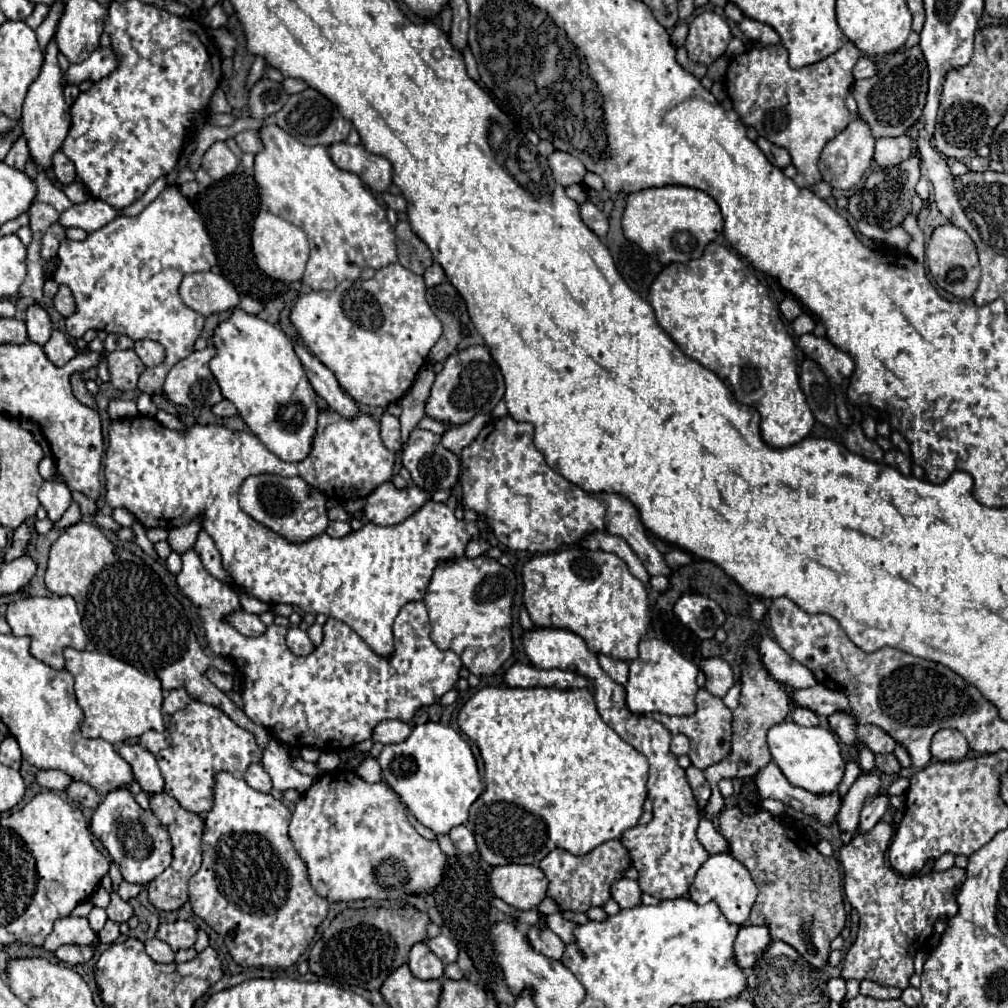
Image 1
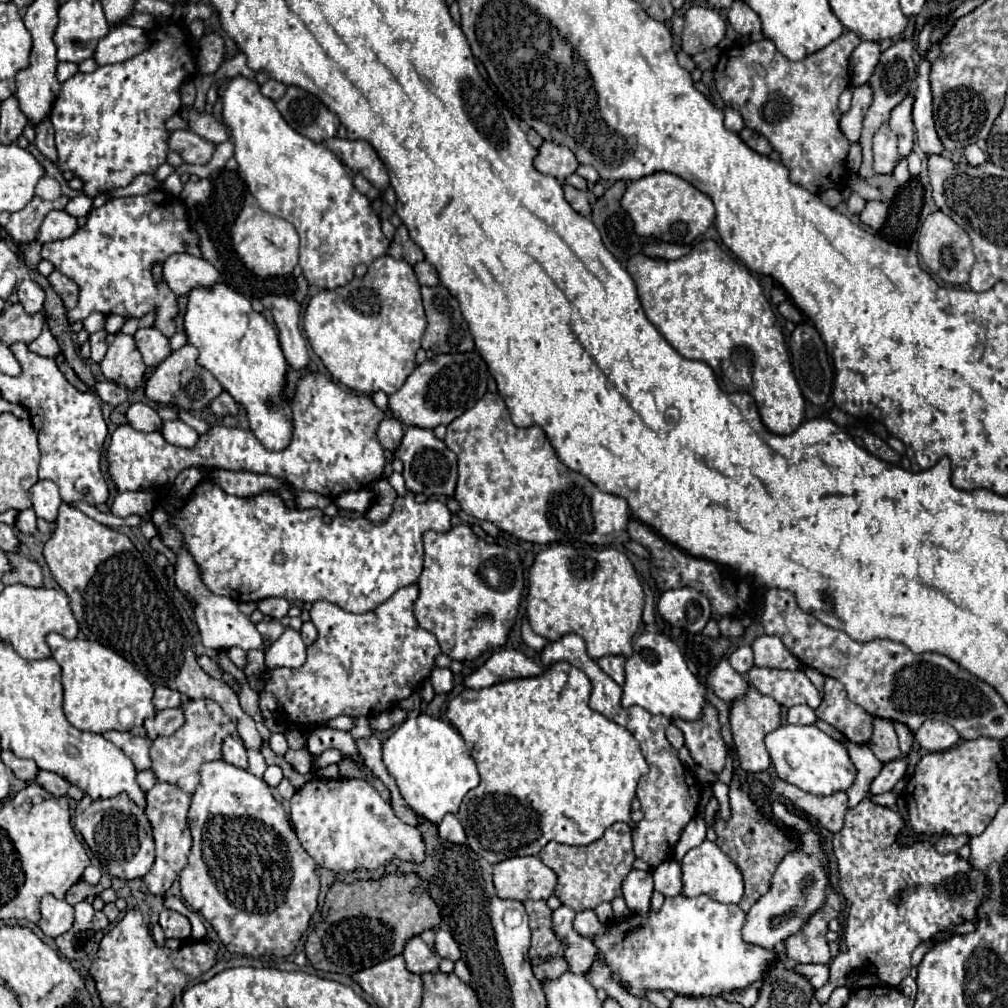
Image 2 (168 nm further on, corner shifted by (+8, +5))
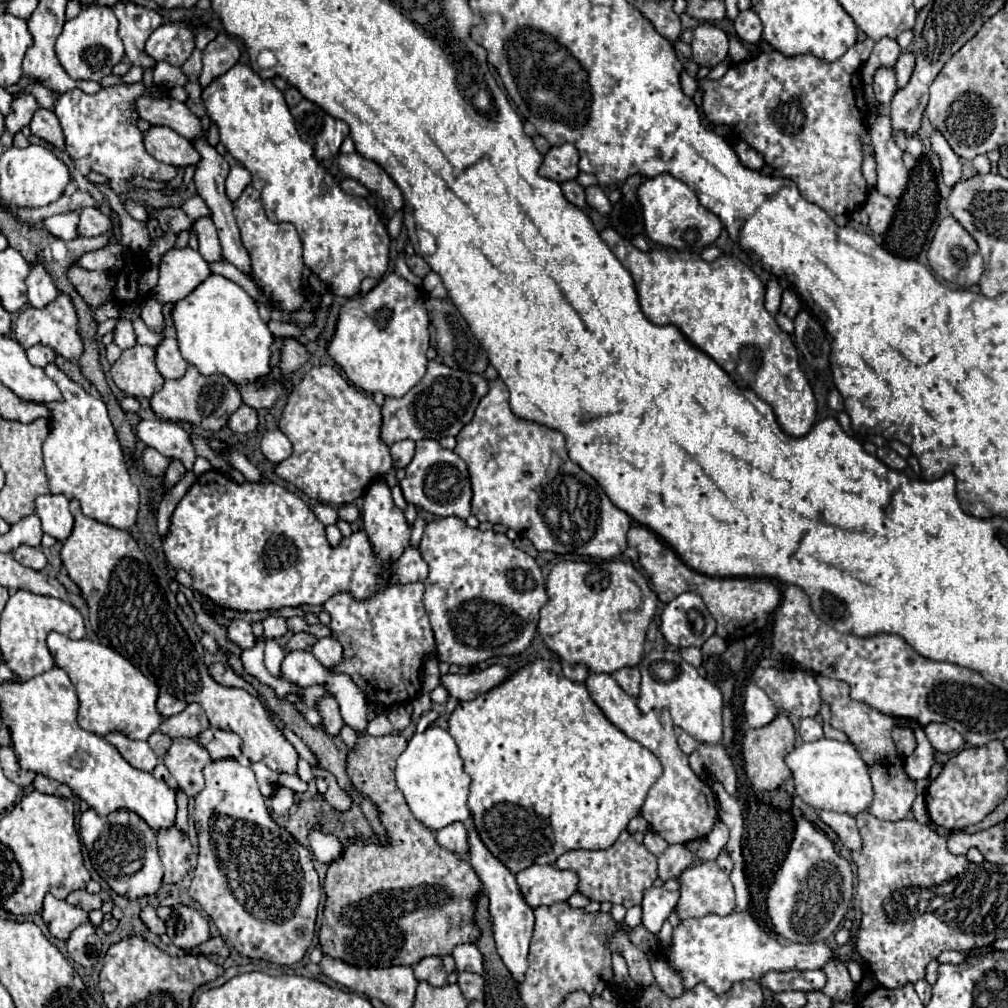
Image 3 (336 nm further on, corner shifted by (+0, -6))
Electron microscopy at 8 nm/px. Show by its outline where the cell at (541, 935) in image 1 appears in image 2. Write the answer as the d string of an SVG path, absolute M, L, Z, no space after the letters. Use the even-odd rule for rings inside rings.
M549 959L547 963L541 965L533 965L533 973L539 979L539 983L543 981L551 981L555 977L561 977L563 973L569 971L569 965L565 959Z

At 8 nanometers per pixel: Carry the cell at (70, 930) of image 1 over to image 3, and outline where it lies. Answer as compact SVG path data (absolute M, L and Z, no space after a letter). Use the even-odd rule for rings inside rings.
M51 894L45 896L43 902L43 912L41 912L43 922L47 924L49 932L59 938L59 940L67 940L69 934L83 922L87 922L87 912L83 912L81 908L75 908L71 904L67 904L65 900L57 900Z

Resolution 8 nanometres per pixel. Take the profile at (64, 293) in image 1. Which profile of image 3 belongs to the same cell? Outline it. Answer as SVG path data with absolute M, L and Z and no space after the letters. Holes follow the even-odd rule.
M71 266L67 272L67 278L81 294L81 298L87 302L89 308L97 308L99 304L105 304L113 296L111 294L113 276L107 272L89 272L89 270Z

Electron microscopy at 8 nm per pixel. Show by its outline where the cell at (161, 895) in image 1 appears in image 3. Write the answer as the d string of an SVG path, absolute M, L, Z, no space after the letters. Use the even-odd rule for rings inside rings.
M173 824L157 832L157 844L159 844L161 862L165 868L163 884L177 884L191 868L189 864L189 854L193 850L191 842L187 834Z

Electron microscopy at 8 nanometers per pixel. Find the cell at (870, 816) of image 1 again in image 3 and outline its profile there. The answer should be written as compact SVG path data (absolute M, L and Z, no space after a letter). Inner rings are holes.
M897 720L895 726L897 726L897 728L909 728L909 730L915 734L915 740L917 740L915 752L905 758L905 774L907 774L907 778L909 778L909 780L923 780L923 778L927 778L931 766L935 764L935 760L933 760L935 752L933 752L933 748L931 748L931 744L929 744L923 728L921 728L921 726L913 728L913 726L907 724L905 720Z

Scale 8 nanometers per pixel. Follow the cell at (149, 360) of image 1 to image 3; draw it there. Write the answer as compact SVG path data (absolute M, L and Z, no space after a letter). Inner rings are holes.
M169 334L161 340L161 344L155 348L155 362L157 370L163 378L179 378L187 370L187 360L181 356L177 340Z

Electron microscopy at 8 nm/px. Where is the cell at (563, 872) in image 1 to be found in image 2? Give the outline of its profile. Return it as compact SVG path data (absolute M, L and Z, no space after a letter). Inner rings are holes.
M615 823L605 831L601 839L583 847L569 847L551 841L541 849L539 857L547 867L557 873L559 883L555 887L555 895L561 899L563 905L569 905L575 911L595 909L599 903L613 901L621 895L621 885L627 873L633 869L635 853L631 829L627 823Z

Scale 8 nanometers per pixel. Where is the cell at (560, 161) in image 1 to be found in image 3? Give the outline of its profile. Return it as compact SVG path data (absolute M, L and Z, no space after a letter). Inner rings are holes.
M573 144L555 146L545 154L539 174L559 184L575 180L579 176L579 152Z

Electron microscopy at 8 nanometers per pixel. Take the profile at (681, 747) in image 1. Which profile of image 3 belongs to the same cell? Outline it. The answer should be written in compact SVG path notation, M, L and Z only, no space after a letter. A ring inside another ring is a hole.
M675 728L675 736L677 736L677 744L679 744L681 752L691 754L691 752L697 748L697 740L691 738L687 732L683 732L681 728Z

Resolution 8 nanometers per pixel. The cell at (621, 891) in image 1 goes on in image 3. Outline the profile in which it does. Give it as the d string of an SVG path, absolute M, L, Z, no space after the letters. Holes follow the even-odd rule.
M647 888L643 894L643 926L651 932L657 934L661 930L661 924L667 920L671 910L675 908L679 900L679 892L669 892L665 888Z

